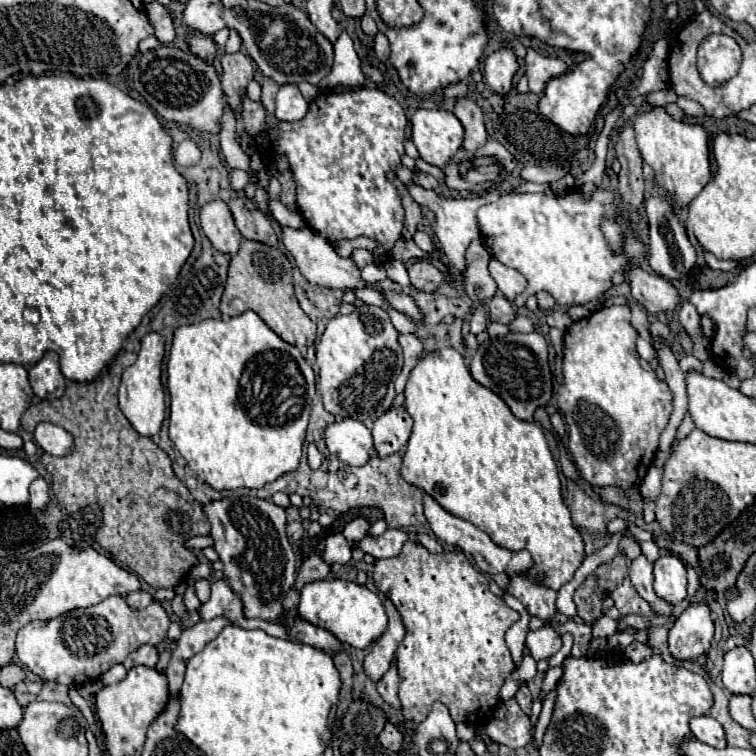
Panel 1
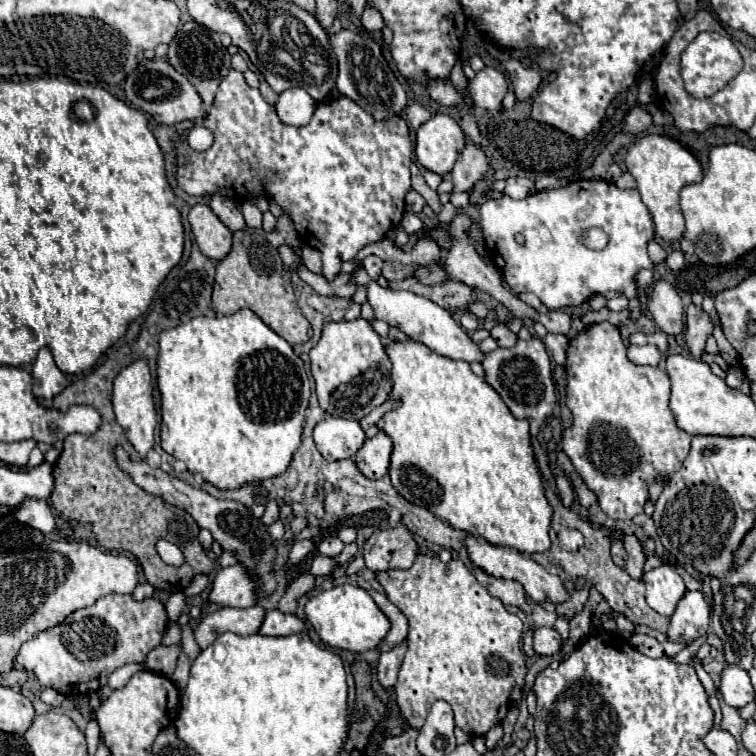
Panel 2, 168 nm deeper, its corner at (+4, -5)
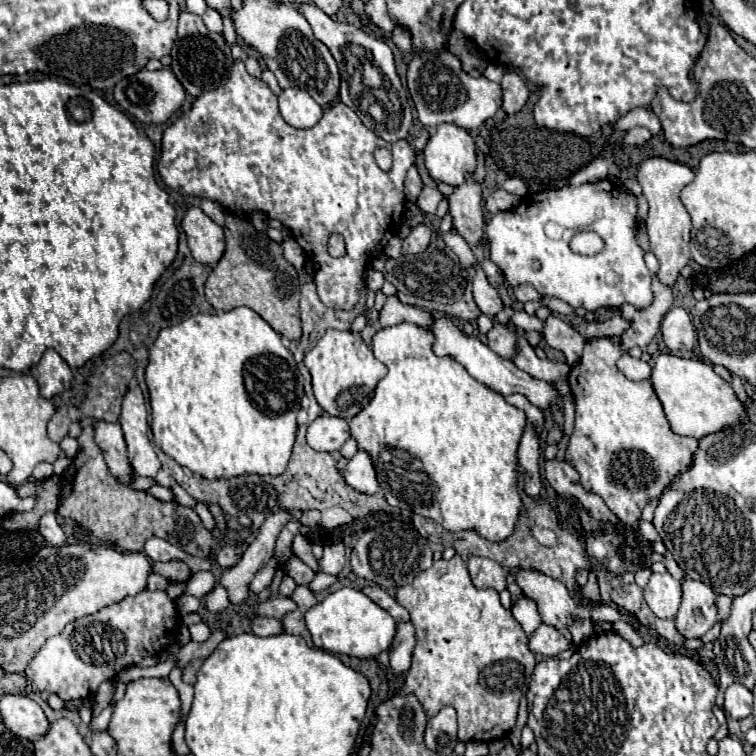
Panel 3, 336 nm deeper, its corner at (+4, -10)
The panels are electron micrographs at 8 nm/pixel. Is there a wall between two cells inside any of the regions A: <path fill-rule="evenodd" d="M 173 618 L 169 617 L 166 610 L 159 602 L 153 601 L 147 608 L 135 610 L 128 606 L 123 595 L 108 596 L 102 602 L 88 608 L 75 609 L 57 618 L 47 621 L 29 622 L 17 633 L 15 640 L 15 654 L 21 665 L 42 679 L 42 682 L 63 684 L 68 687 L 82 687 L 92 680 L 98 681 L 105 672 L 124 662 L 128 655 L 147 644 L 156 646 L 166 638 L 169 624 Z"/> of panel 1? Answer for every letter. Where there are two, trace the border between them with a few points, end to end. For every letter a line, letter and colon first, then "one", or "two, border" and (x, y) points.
A: one

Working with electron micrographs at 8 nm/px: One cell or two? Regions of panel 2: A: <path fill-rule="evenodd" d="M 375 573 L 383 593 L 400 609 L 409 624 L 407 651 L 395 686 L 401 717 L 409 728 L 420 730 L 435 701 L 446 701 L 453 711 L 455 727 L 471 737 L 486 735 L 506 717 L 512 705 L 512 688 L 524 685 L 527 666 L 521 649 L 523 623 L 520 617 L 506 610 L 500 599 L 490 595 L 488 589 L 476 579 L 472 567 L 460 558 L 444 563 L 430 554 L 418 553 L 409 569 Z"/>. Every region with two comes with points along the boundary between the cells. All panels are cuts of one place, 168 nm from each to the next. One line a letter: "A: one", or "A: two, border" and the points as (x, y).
A: one

